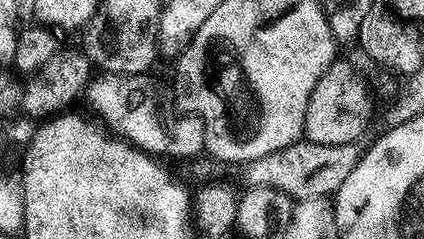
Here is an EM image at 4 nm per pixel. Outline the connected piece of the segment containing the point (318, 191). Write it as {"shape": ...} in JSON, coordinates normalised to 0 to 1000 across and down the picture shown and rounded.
{"shape":[[[724,590],[686,598],[675,623],[627,640],[627,657],[592,665],[573,686],[578,770],[585,782],[634,782],[675,808],[693,841],[710,833],[759,833],[790,820],[807,757],[825,741],[825,707],[840,699],[851,636],[840,632],[837,594],[788,607],[741,603]]]}

